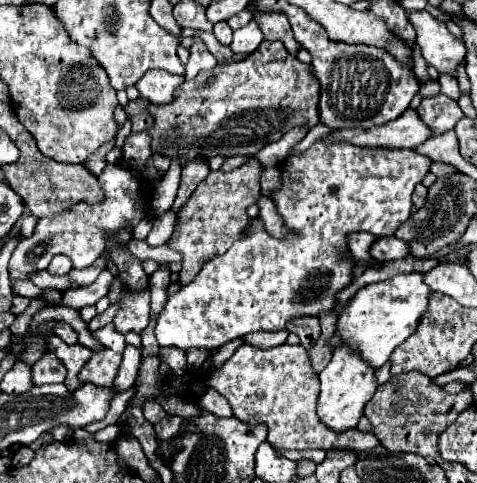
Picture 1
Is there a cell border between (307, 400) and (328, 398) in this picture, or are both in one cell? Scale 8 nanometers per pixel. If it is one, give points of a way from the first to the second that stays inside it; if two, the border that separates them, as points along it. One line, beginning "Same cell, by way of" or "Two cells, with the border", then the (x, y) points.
Two cells, with the border (319, 374), (320, 392), (317, 402), (317, 414), (321, 422), (324, 422), (324, 425), (329, 426), (331, 430), (336, 430), (340, 433), (357, 427)

